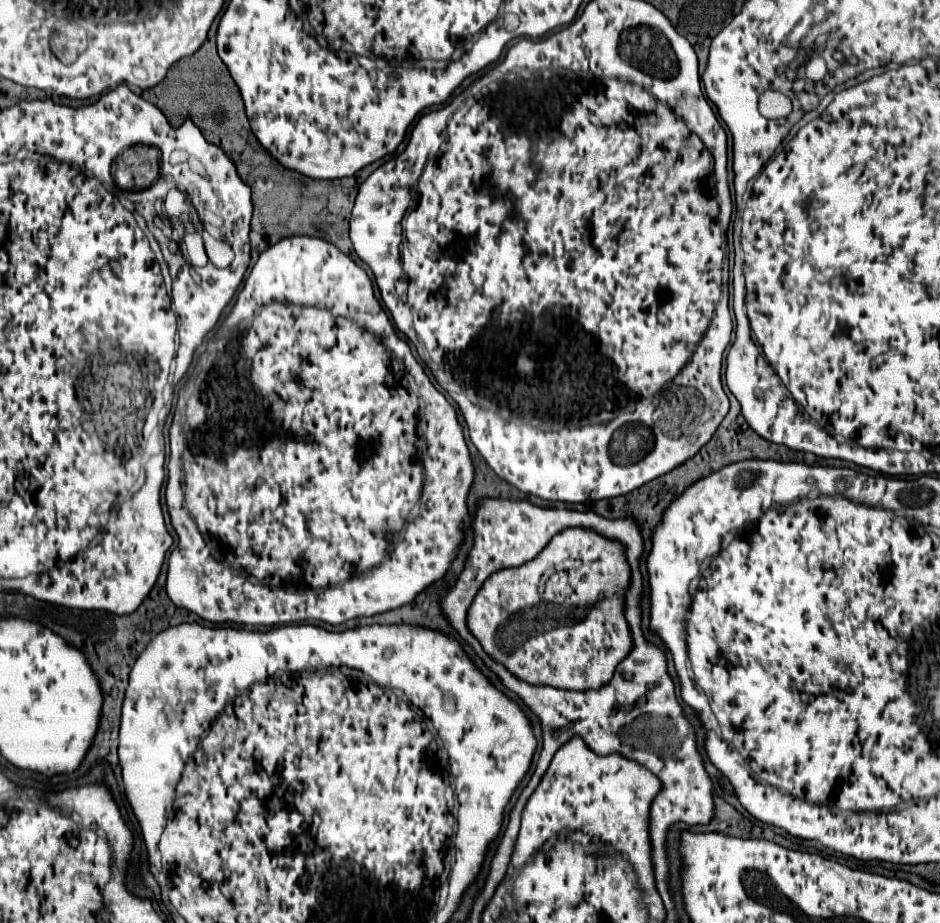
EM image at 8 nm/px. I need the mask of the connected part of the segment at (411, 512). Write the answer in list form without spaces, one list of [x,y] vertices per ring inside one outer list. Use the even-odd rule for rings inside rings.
[[[305,235],[287,237],[259,255],[259,261],[255,263],[251,275],[247,277],[241,293],[237,295],[237,303],[229,319],[225,321],[227,323],[223,323],[223,327],[219,329],[219,335],[223,339],[229,339],[229,345],[225,343],[223,347],[233,353],[203,353],[199,357],[193,369],[193,375],[187,379],[185,387],[179,391],[179,405],[177,405],[173,425],[169,431],[171,455],[169,455],[169,479],[167,479],[165,499],[167,499],[171,523],[179,535],[179,543],[169,555],[169,571],[167,571],[169,599],[177,607],[193,611],[205,621],[237,623],[237,625],[253,625],[253,627],[273,627],[281,623],[299,623],[299,621],[323,621],[329,625],[339,625],[355,617],[369,617],[369,615],[385,613],[385,611],[411,603],[417,597],[417,593],[421,593],[427,585],[431,585],[433,581],[445,575],[445,571],[449,569],[449,563],[455,557],[459,543],[463,541],[463,525],[467,517],[465,497],[473,483],[473,463],[471,463],[469,449],[463,439],[463,429],[457,421],[457,413],[453,405],[445,399],[443,393],[439,393],[431,385],[429,377],[423,377],[425,373],[411,353],[405,351],[405,359],[401,359],[401,351],[395,351],[395,343],[405,343],[405,341],[397,337],[385,309],[375,299],[375,291],[373,291],[369,275],[361,267],[357,267],[345,253],[341,253],[337,247],[333,247],[331,243],[323,239],[305,237]],[[355,321],[359,325],[365,325],[365,329],[369,329],[373,337],[381,337],[381,345],[385,345],[387,349],[371,347],[371,343],[369,347],[361,347],[367,333],[363,335],[363,329]],[[403,529],[405,529],[403,541],[397,542],[397,547],[393,546]]]

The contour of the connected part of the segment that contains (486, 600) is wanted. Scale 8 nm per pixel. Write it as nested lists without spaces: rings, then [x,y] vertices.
[[[569,527],[557,533],[551,541],[549,547],[545,547],[533,561],[513,567],[513,569],[501,569],[493,573],[483,587],[479,589],[477,597],[473,599],[473,605],[469,607],[467,613],[467,627],[475,635],[475,639],[481,643],[483,651],[503,667],[509,667],[509,673],[513,673],[517,679],[523,679],[529,685],[549,685],[549,687],[559,687],[559,689],[571,689],[571,691],[589,691],[589,689],[601,689],[613,679],[615,667],[629,655],[633,649],[633,635],[629,629],[629,623],[625,621],[625,589],[629,589],[629,563],[625,557],[625,545],[619,545],[619,541],[603,537],[597,531],[591,531],[587,527]]]

